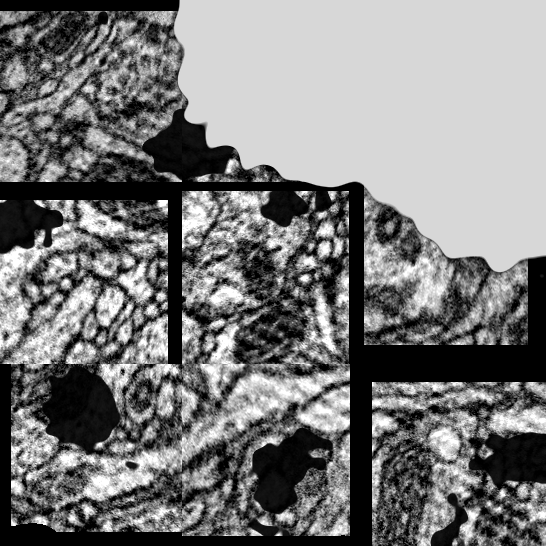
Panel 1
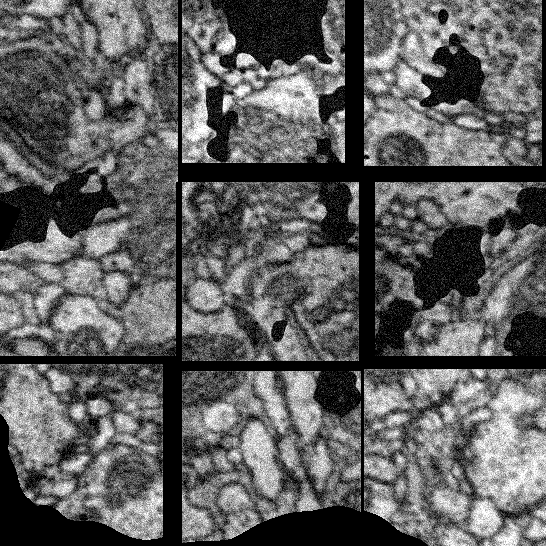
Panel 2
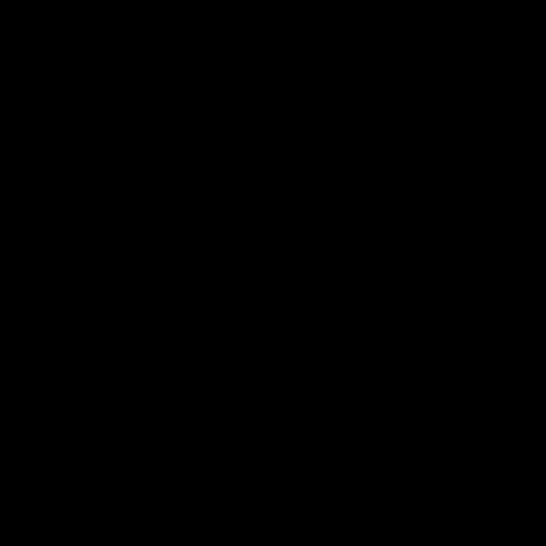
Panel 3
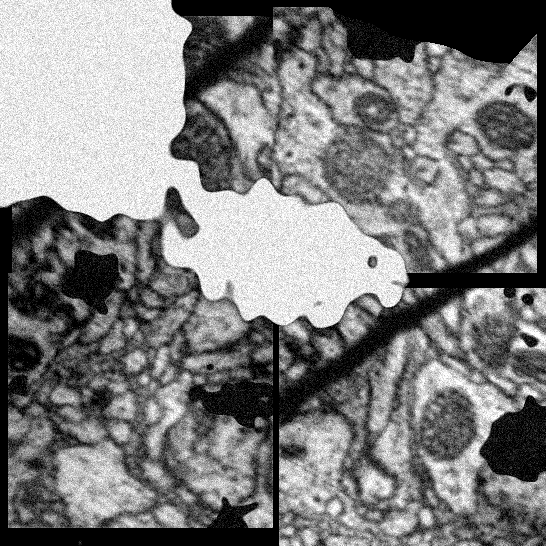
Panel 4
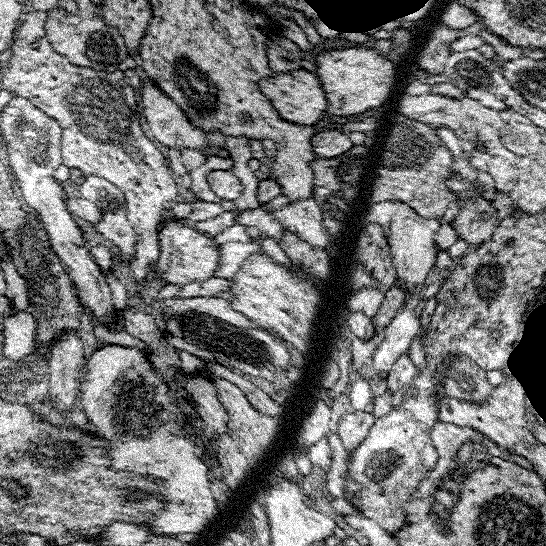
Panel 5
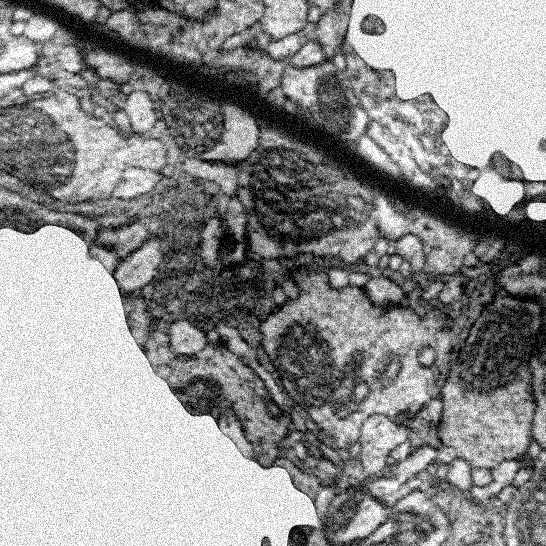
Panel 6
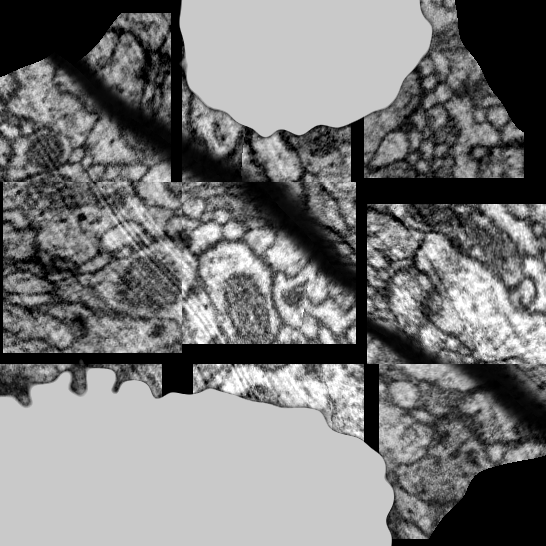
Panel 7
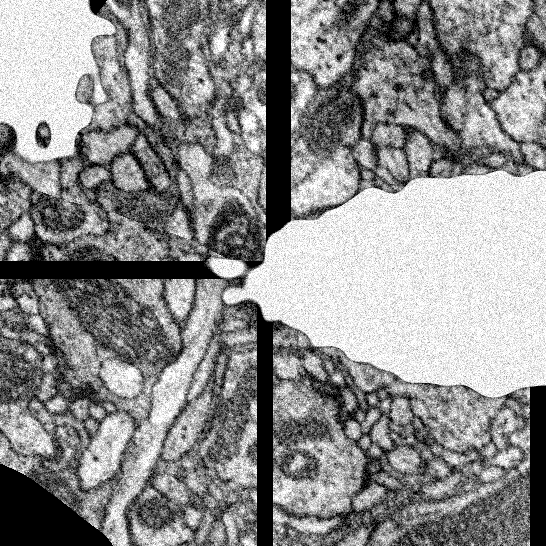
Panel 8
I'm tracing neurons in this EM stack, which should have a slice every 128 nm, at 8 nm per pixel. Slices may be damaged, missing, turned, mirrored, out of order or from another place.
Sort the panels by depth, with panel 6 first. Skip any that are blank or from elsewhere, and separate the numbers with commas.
6, 2, 8, 1, 5, 4, 7

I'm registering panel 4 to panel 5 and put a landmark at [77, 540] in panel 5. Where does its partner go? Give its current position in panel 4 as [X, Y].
[409, 526]

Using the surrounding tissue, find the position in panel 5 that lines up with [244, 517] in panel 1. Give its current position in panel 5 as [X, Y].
[7, 302]

